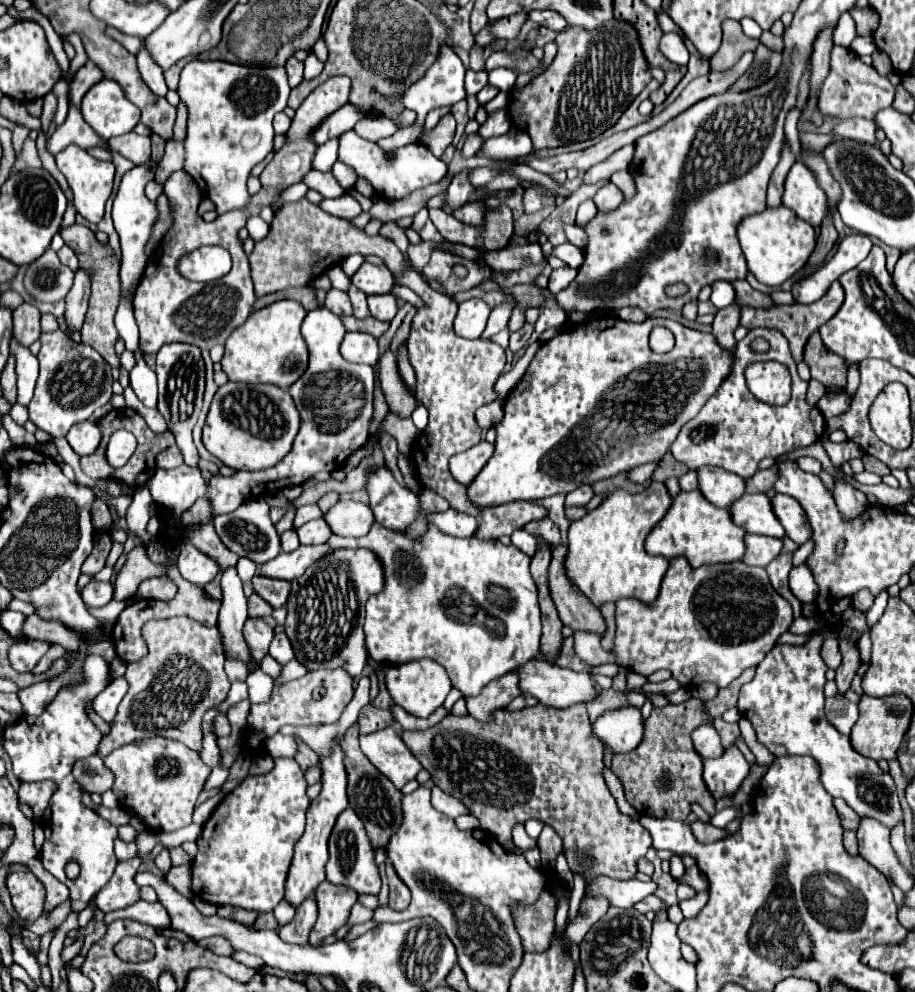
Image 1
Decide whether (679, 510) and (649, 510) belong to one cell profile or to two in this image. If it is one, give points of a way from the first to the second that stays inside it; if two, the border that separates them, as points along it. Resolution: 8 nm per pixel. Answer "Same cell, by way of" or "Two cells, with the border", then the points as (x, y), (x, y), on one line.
Two cells, with the border (669, 561), (663, 556), (648, 554), (644, 548), (644, 542), (652, 528), (655, 528), (660, 523), (660, 520), (664, 518), (673, 499)

